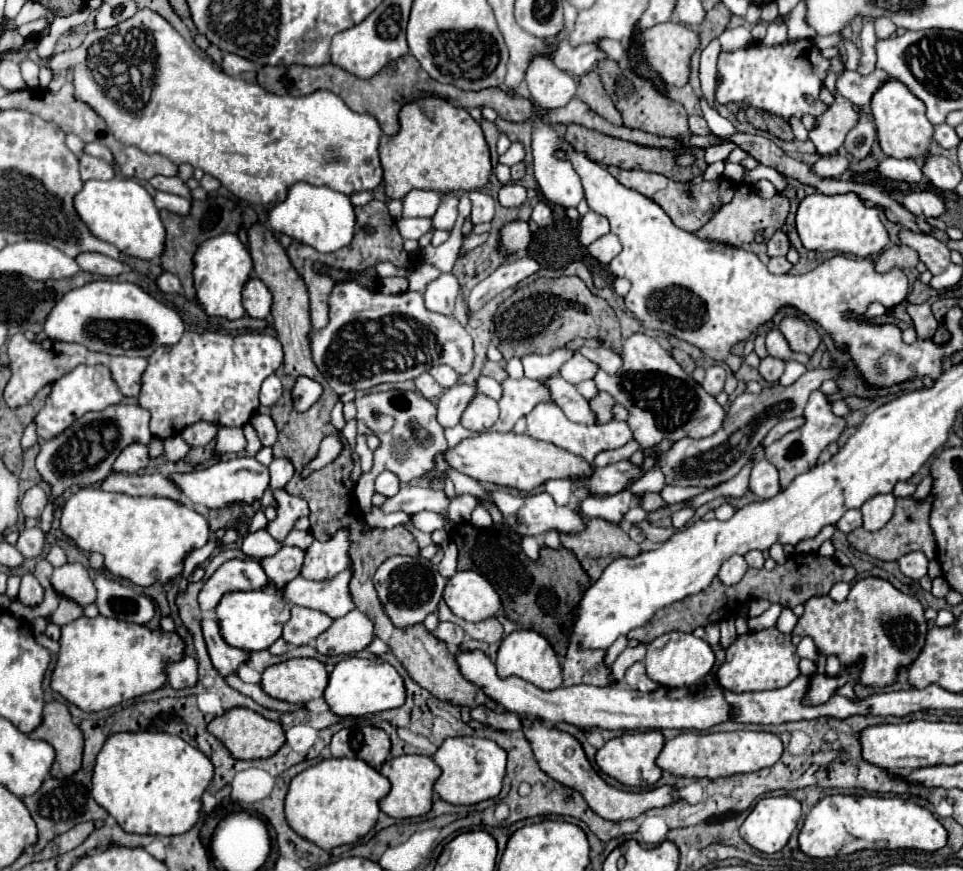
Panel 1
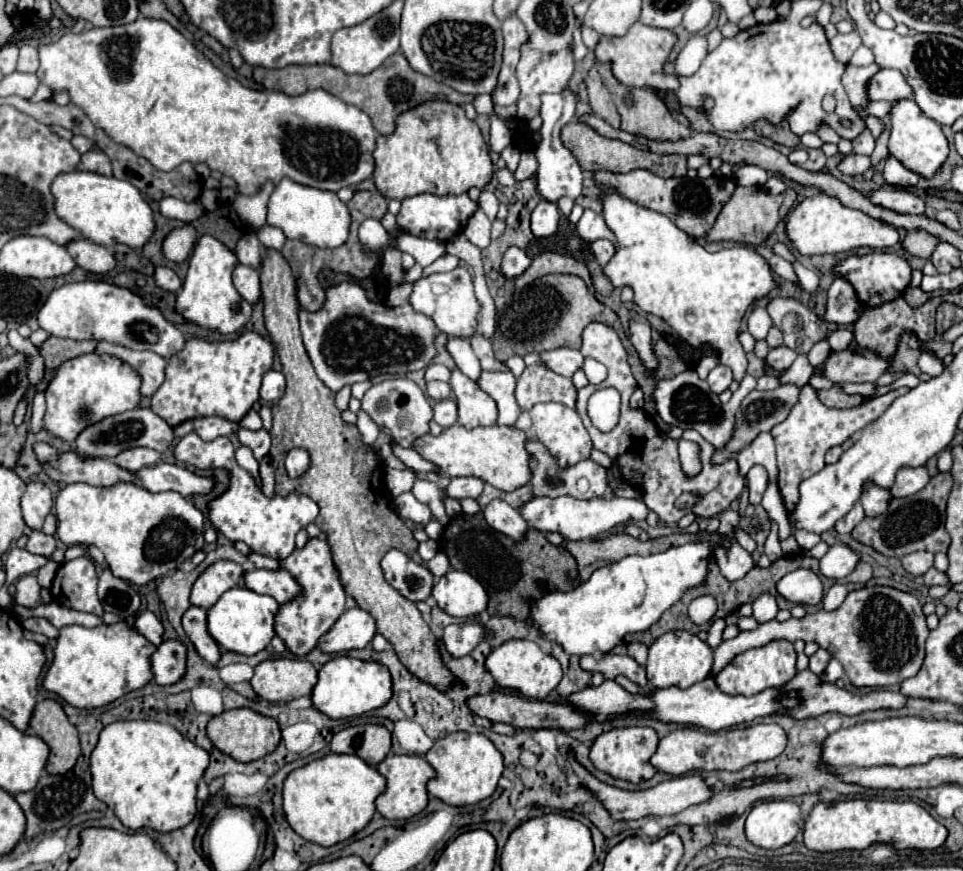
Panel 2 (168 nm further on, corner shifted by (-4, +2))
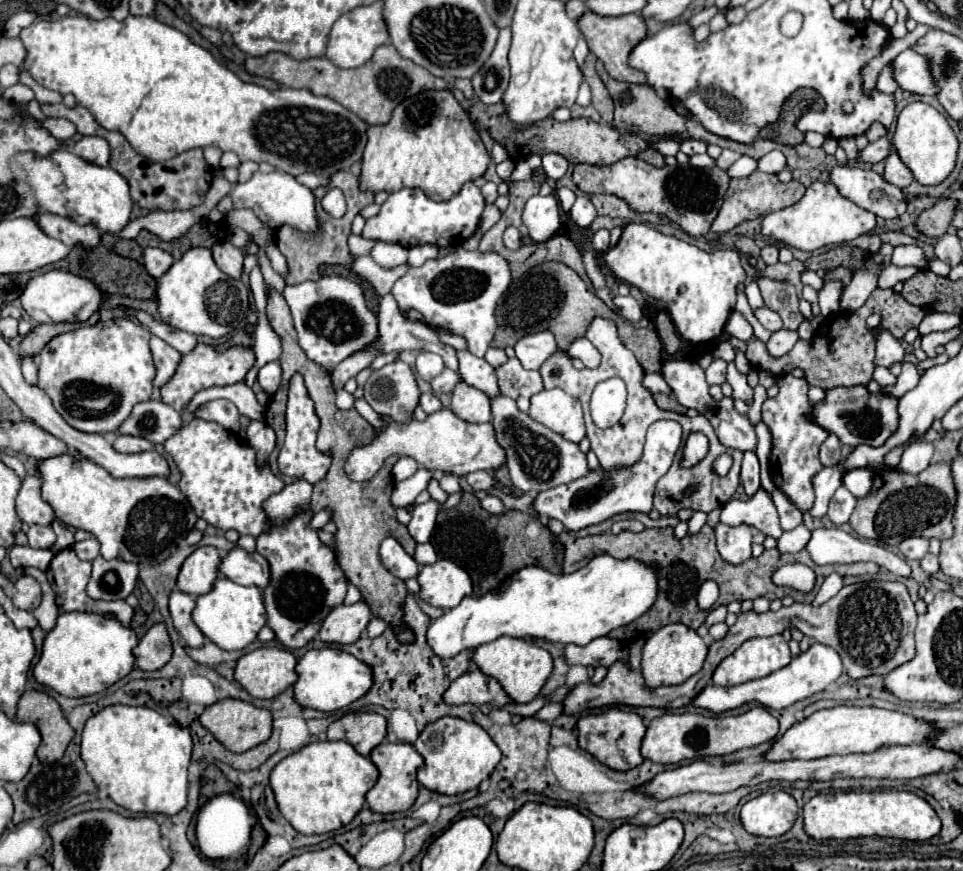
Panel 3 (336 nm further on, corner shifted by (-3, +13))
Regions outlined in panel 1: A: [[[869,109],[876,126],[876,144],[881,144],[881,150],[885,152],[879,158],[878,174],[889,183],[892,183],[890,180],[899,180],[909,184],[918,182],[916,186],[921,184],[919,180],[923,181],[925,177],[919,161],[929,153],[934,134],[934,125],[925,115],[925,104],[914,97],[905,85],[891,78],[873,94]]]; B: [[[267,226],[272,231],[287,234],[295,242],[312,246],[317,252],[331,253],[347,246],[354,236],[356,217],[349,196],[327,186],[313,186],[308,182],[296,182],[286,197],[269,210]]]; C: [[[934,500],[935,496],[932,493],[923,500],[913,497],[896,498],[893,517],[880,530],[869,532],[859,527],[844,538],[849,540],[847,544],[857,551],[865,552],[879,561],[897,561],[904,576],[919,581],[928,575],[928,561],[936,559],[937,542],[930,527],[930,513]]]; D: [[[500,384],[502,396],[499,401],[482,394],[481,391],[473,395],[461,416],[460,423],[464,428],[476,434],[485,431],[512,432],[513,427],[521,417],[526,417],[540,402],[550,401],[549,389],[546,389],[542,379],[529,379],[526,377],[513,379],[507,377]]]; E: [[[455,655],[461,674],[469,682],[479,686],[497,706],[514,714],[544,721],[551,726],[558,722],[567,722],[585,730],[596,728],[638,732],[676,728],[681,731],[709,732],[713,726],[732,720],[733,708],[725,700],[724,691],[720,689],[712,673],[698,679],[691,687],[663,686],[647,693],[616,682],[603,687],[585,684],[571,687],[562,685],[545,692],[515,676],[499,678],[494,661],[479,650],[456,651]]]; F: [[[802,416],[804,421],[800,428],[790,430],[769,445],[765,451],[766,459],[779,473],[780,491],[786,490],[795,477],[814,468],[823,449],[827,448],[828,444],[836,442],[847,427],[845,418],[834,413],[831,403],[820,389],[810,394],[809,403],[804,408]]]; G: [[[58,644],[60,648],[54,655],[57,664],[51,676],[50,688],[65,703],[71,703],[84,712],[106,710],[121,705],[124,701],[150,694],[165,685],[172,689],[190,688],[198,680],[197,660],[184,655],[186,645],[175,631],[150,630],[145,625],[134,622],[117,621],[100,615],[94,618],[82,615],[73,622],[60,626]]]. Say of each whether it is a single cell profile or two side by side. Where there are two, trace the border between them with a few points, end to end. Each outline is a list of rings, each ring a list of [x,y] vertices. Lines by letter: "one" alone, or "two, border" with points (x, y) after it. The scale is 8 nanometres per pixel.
A: two, border (883, 157), (912, 158), (918, 162)
B: one
C: two, border (896, 560), (901, 555), (916, 550), (920, 551), (928, 560)
D: two, border (498, 401), (498, 417), (490, 430)
E: one
F: one
G: two, border (184, 656), (176, 661), (171, 661), (164, 668), (166, 684)

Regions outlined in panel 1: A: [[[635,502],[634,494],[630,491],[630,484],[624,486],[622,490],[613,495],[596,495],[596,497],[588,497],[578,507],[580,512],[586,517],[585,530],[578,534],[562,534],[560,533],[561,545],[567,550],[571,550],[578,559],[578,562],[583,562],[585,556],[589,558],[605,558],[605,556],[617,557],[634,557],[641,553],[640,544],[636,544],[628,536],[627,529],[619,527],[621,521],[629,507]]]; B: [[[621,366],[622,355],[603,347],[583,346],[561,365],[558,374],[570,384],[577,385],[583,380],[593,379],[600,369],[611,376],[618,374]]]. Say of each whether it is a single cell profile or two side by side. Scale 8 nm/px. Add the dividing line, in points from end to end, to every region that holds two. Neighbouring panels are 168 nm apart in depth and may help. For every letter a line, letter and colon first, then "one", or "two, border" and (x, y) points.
A: two, border (586, 519), (600, 517), (620, 524)
B: two, border (577, 351), (589, 359), (600, 368)

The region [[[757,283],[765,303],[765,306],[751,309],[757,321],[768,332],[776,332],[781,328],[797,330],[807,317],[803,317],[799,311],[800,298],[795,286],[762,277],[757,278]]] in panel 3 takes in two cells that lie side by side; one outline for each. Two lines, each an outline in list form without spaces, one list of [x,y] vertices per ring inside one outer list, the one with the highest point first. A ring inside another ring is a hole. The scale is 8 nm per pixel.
[[[762,277],[757,278],[757,283],[765,306],[780,315],[783,329],[797,330],[807,317],[803,317],[799,311],[800,298],[795,286]]]
[[[762,306],[756,309],[751,309],[752,314],[756,317],[757,321],[768,329],[768,332],[776,332],[783,328],[783,321],[776,313],[769,307]]]

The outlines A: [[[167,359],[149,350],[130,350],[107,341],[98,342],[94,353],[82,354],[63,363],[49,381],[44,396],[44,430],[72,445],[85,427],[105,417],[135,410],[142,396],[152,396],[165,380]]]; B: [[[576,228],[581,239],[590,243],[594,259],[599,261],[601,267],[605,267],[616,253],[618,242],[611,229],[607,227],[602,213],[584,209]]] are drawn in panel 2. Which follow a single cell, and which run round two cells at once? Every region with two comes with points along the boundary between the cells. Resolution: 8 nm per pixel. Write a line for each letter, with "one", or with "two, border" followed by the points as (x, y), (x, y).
A: two, border (94, 353), (109, 353), (124, 361), (139, 376), (139, 392), (142, 395)
B: two, border (590, 243), (595, 239), (604, 237), (616, 247)

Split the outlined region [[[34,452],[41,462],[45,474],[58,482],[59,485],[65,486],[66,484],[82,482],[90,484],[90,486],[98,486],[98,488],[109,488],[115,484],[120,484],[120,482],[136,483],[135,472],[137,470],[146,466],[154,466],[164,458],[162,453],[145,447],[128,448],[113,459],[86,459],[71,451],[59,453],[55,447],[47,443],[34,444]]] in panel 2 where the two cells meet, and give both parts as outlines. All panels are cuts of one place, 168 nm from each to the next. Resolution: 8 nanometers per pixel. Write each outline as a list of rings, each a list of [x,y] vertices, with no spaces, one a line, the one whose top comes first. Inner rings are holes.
[[[47,443],[34,444],[34,452],[45,474],[59,485],[85,483],[109,488],[120,482],[136,483],[135,472],[121,468],[112,459],[86,459],[69,451],[59,453]]]
[[[135,447],[123,450],[121,454],[112,459],[112,462],[121,468],[136,472],[146,466],[154,466],[154,464],[160,463],[163,458],[162,453],[151,448]]]

